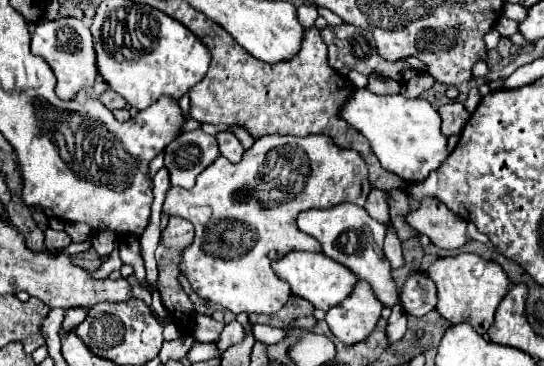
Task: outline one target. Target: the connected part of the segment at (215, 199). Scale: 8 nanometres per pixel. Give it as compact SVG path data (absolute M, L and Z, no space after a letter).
M264 136L254 142L250 150L244 152L238 164L226 158L216 158L196 180L192 190L170 188L164 202L164 212L170 216L182 216L190 220L196 228L194 242L182 250L180 272L188 278L192 290L210 302L224 306L226 310L240 314L274 314L290 298L288 282L280 280L276 272L270 272L272 260L270 252L286 256L294 250L320 252L320 242L312 236L300 232L296 226L296 216L310 208L332 208L340 202L364 204L372 186L368 182L368 168L356 150L340 150L332 146L330 138L324 136Z

